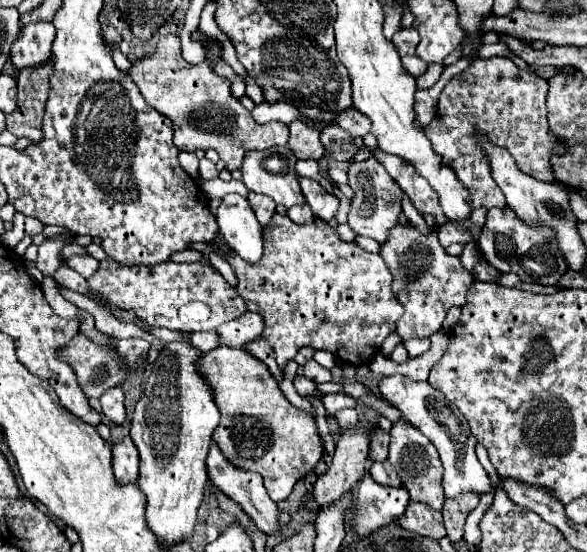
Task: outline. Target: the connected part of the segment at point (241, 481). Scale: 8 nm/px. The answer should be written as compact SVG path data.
M213 443L209 449L209 457L207 457L207 471L209 471L209 483L217 489L221 489L227 497L231 497L235 503L239 503L243 507L243 511L255 521L255 525L265 533L265 535L283 535L283 527L279 525L279 507L277 503L273 503L263 487L263 479L259 477L259 473L251 473L251 471L243 471L233 467L223 453L219 451L219 447Z

